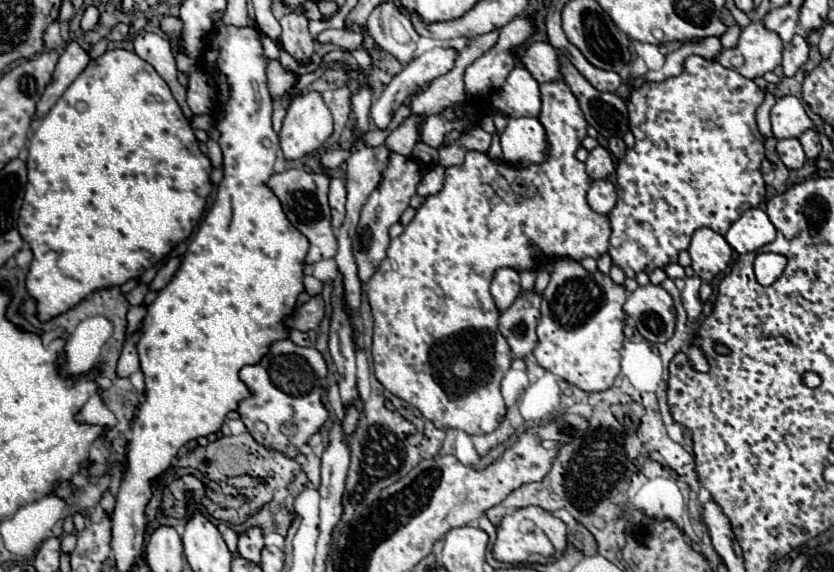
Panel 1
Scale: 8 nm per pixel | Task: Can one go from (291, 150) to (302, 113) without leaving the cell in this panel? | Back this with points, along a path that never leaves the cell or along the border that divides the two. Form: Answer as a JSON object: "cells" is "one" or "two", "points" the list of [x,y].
{"cells":"one","points":[[299,151]]}

